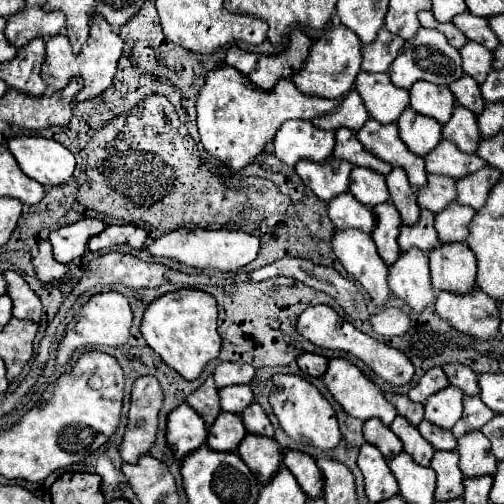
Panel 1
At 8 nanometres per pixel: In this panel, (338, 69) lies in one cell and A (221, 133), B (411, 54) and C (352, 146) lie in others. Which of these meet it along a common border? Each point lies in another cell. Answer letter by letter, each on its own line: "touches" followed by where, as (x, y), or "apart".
A: touches (311, 94)
B: apart
C: apart

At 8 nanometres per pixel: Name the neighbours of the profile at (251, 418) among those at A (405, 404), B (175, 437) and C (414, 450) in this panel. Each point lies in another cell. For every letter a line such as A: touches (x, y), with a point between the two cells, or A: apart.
A: apart
B: apart
C: apart

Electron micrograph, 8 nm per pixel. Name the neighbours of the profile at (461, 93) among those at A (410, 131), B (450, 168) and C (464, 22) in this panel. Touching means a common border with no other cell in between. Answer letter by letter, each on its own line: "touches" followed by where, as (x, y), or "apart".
A: apart
B: apart
C: apart

